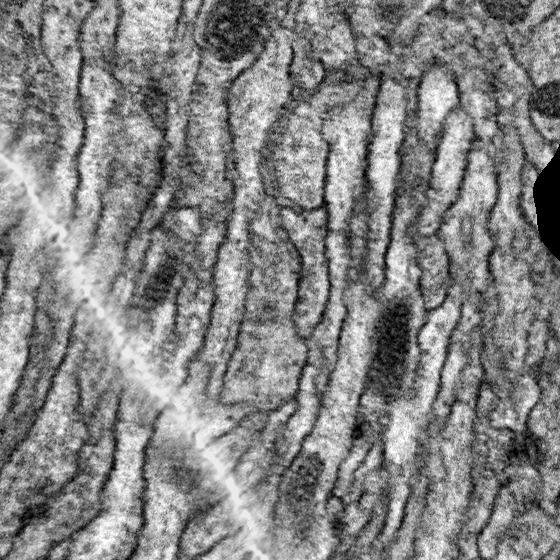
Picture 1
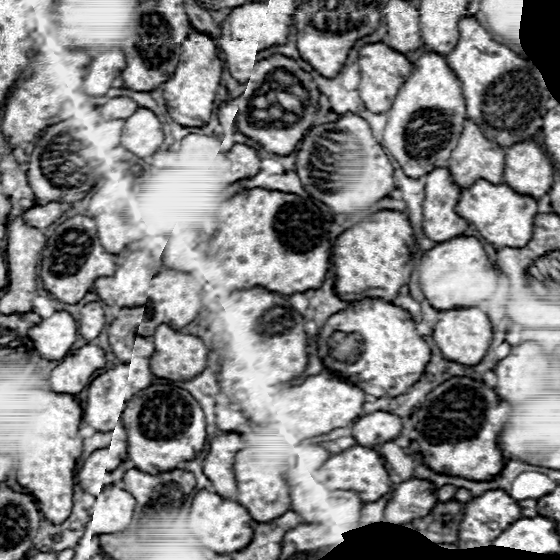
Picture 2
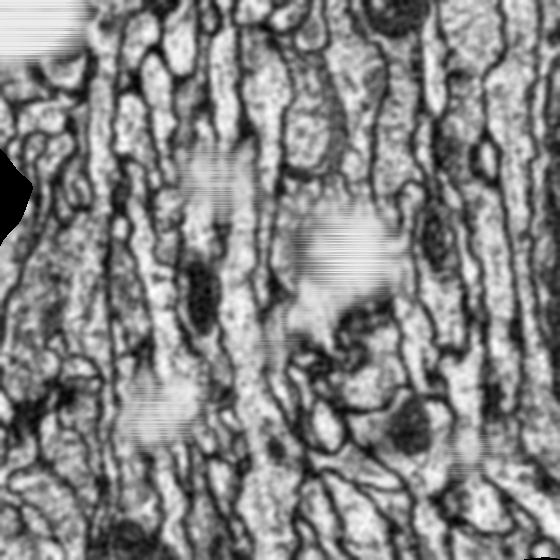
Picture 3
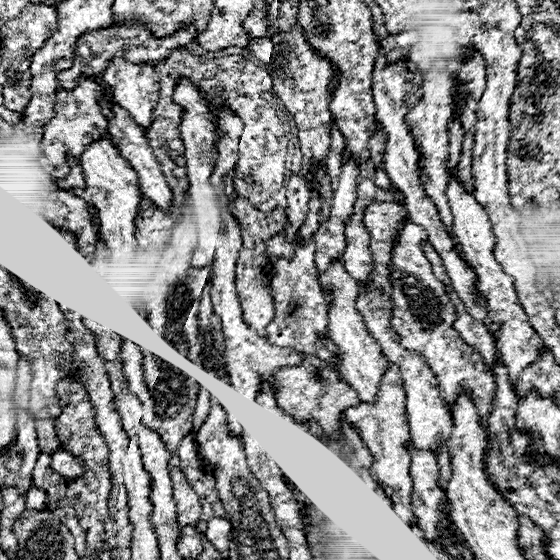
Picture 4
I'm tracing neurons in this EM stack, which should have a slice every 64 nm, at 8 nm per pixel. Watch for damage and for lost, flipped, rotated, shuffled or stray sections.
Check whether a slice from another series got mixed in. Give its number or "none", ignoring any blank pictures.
2

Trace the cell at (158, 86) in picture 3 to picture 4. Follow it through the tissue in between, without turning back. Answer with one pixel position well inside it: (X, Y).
(129, 139)

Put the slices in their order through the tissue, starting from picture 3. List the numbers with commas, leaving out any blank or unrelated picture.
3, 1, 4

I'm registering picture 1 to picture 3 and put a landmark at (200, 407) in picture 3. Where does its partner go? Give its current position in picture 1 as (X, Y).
(384, 448)

